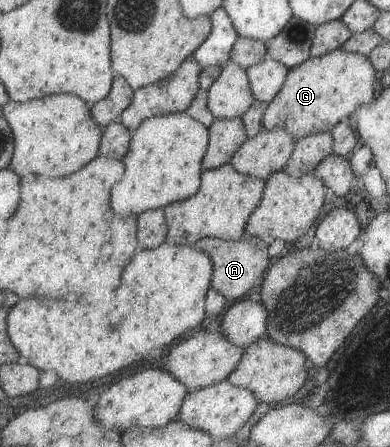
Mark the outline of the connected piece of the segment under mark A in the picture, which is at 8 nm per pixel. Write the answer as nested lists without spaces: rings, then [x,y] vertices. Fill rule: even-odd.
[[[203,237],[197,239],[194,247],[209,255],[213,267],[210,288],[227,300],[235,300],[245,292],[251,292],[255,280],[263,277],[271,264],[267,255],[267,245],[260,238],[243,237],[238,241],[224,241],[215,237]]]

